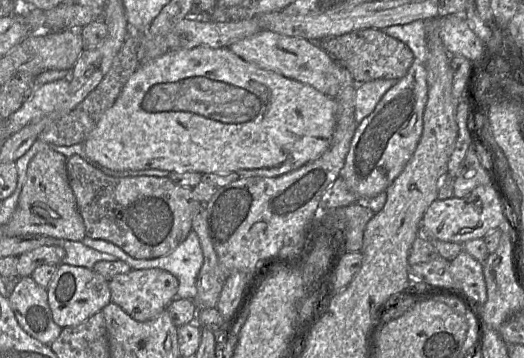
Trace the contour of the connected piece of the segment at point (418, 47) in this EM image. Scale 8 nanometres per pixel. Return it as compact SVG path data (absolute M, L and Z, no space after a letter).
M416 20L408 24L393 25L379 30L406 44L415 57L414 61L426 64L428 46L425 21Z

